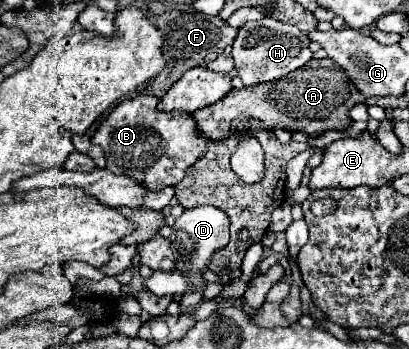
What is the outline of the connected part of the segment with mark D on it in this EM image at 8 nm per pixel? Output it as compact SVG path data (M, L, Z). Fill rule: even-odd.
M200 205L200 207L192 207L192 209L186 209L172 225L172 235L170 235L170 241L172 241L172 249L174 253L178 255L178 259L182 261L182 269L186 271L186 275L190 277L190 281L194 281L194 285L200 285L204 279L202 279L202 273L198 269L206 267L212 253L216 249L222 249L228 239L230 239L230 231L228 231L228 217L224 211L216 209L216 207L208 207L208 205Z

